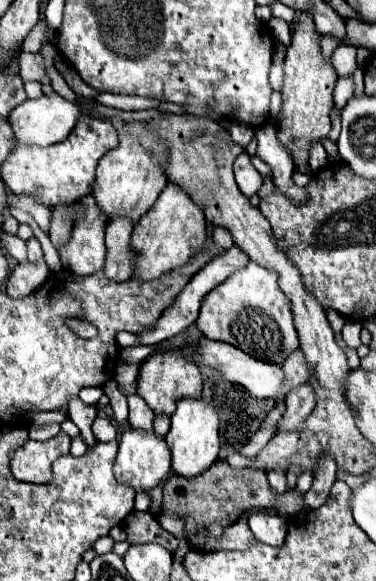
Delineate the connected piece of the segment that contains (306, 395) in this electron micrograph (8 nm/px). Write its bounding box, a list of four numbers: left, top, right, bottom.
[277,385,315,433]

